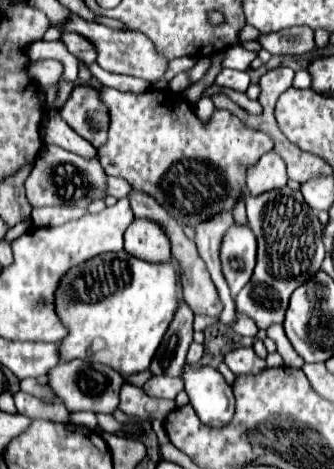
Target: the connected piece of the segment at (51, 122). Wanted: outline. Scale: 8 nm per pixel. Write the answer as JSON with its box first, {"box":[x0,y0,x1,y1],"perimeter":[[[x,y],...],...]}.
{"box":[41,112,97,158],"perimeter":[[[57,112],[45,114],[41,132],[43,132],[43,142],[45,144],[57,144],[57,146],[61,146],[65,150],[71,150],[71,152],[75,152],[83,158],[93,158],[95,152],[97,152],[85,138],[81,138],[69,126],[65,126],[65,122],[59,118]]]}

